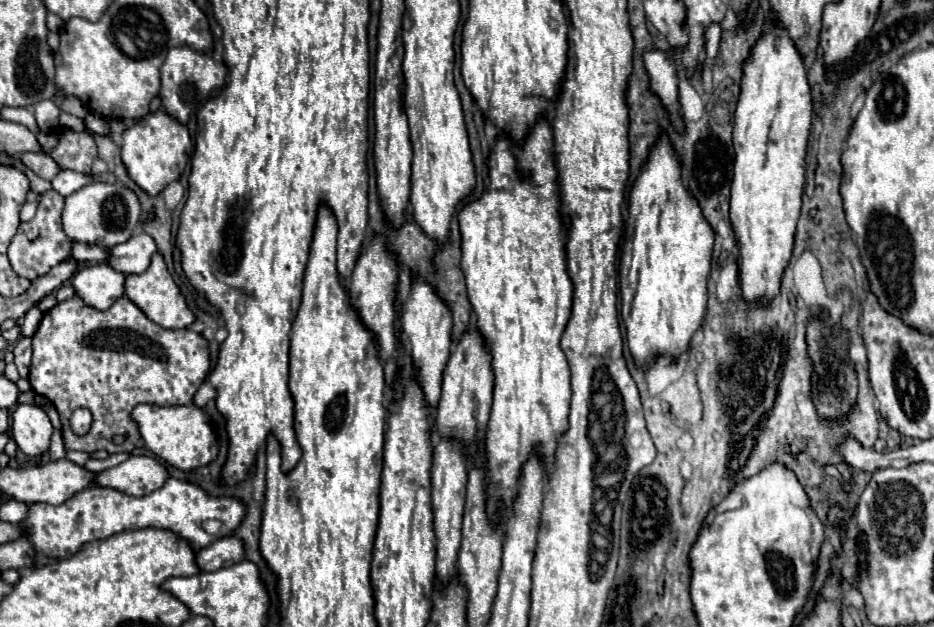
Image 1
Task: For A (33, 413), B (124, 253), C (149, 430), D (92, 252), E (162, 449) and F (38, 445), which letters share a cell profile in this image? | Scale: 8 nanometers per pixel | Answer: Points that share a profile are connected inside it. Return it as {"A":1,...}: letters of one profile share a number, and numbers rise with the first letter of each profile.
{"A":1,"B":2,"C":3,"D":4,"E":3,"F":1}

